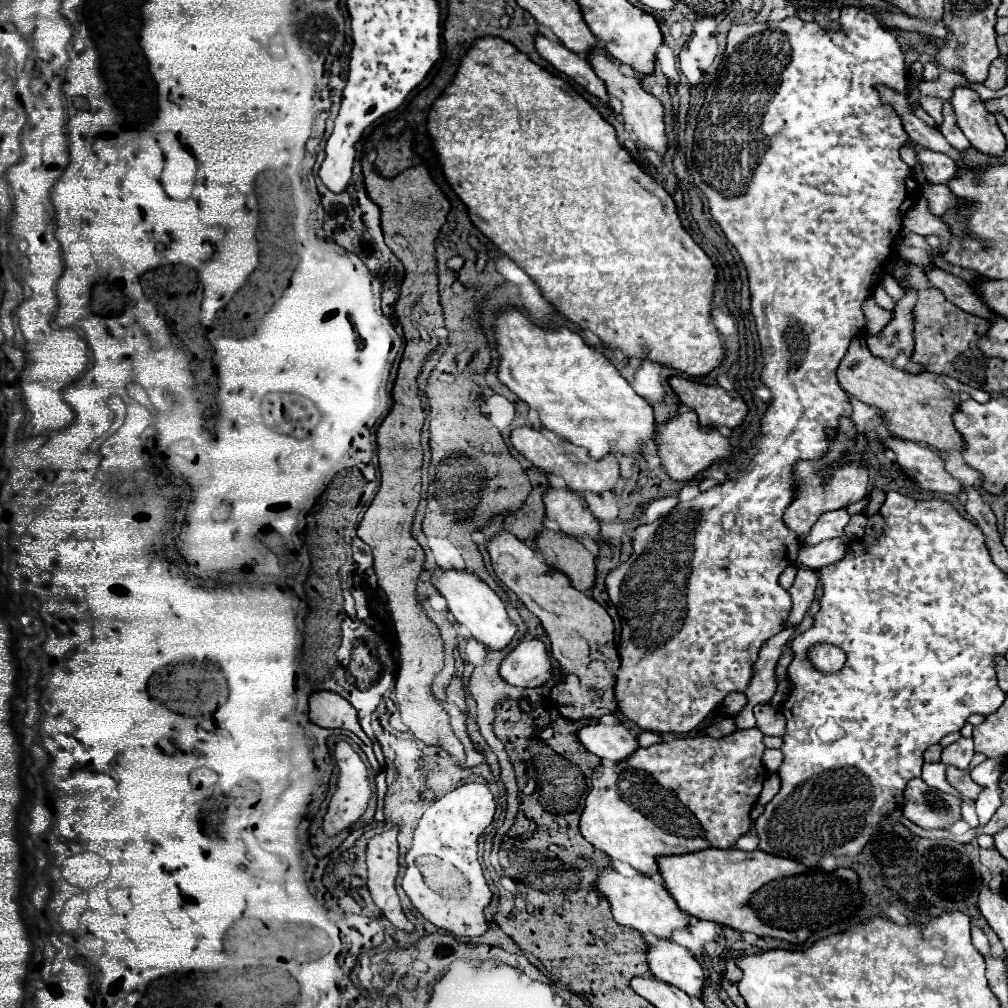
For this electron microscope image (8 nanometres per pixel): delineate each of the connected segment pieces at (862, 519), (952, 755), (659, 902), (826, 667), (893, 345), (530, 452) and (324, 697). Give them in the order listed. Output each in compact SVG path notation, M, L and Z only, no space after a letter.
M855 514L855 516L851 516L851 520L845 526L845 534L859 540L865 534L865 526L867 526L867 516Z
M959 738L955 744L949 744L947 748L943 748L941 760L949 766L957 766L961 770L967 770L973 754L975 754L973 740L971 738Z
M611 866L597 870L597 890L609 898L617 924L623 924L631 930L661 940L673 940L675 930L689 928L691 916L677 908L677 902L669 896L669 890L665 888L663 880L659 882L657 878L647 878L637 872L619 872L615 866Z
M819 644L815 646L811 652L809 652L811 660L813 660L813 666L819 668L821 672L839 672L841 666L845 664L845 652L837 646L831 646L831 644Z
M909 288L895 306L895 318L877 336L867 336L869 350L885 360L895 362L899 356L913 356L913 304L917 302L917 290Z
M533 428L515 430L511 434L511 442L533 464L533 468L539 468L545 474L561 476L569 486L569 490L577 494L591 492L603 496L605 492L613 492L619 486L619 462L613 456L607 456L603 460L593 460L583 448L565 442L547 430L533 430Z
M315 692L309 700L309 718L321 728L343 728L353 734L357 734L367 746L373 744L373 740L363 732L357 710L339 694L335 692Z

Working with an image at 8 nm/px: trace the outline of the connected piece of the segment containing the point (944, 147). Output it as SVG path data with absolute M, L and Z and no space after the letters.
M879 88L881 92L881 98L891 102L895 108L897 108L897 114L903 118L903 126L905 126L905 132L909 134L909 138L913 138L917 144L921 146L927 146L931 148L933 152L941 152L941 154L947 154L951 160L955 162L961 162L963 160L963 154L959 150L955 150L953 146L947 144L945 136L937 130L937 128L929 128L923 120L919 120L907 106L907 96L903 94L897 94L889 88Z

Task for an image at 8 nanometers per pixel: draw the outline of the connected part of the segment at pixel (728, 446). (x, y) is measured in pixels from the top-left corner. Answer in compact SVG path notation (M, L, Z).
M681 410L677 416L665 422L665 428L657 434L657 454L663 460L663 468L673 480L691 482L717 462L727 462L733 458L733 444L717 428L701 426L693 410Z

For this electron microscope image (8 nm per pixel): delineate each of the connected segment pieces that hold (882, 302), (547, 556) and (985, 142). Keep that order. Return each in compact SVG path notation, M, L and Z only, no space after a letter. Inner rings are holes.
M881 282L875 286L873 296L875 296L875 300L877 300L877 304L879 304L879 306L883 306L883 308L893 308L893 300L891 300L891 296L883 290Z
M545 530L537 538L537 548L541 558L555 570L563 572L571 584L581 592L591 592L595 586L595 556L571 536L559 536Z
M957 88L951 98L951 104L955 108L955 116L961 132L969 138L975 150L995 158L1007 150L1005 136L999 130L995 116L987 112L977 92L969 88Z

